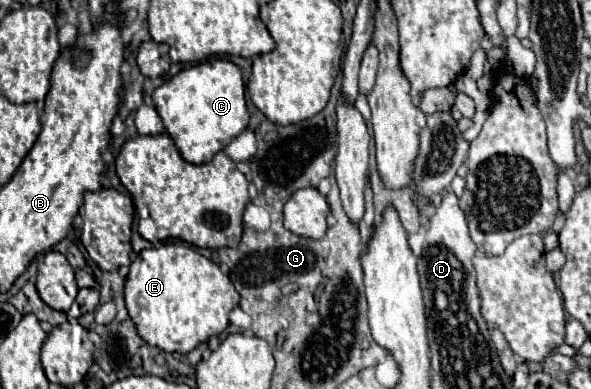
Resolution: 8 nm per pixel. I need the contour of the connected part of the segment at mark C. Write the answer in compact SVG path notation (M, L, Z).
M208 59L204 63L184 67L176 77L152 93L154 107L164 121L166 133L172 137L182 157L194 165L210 161L248 127L250 115L244 97L242 71L226 59Z

